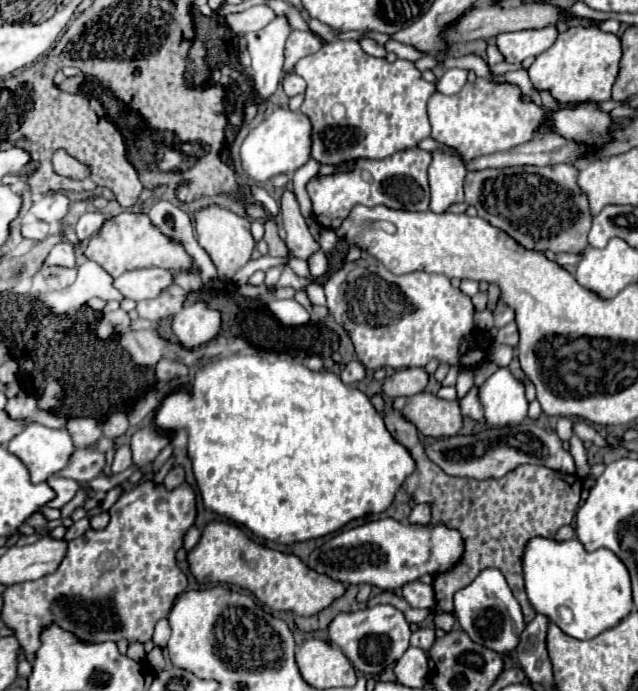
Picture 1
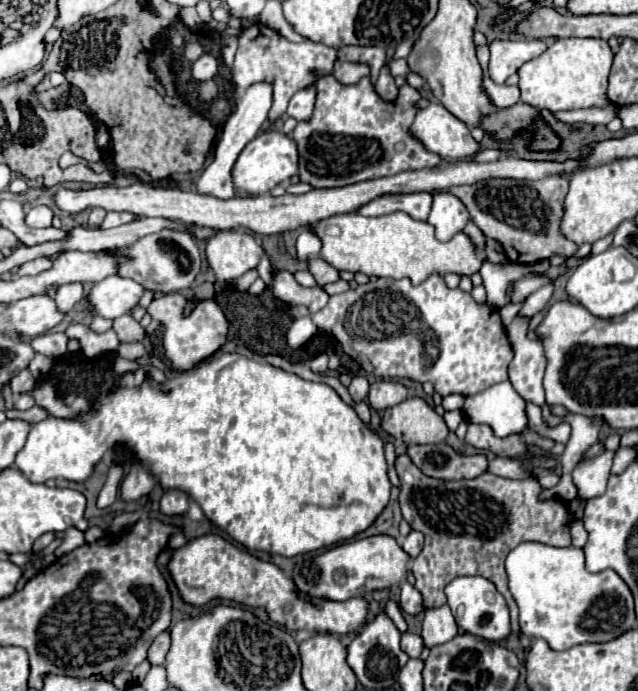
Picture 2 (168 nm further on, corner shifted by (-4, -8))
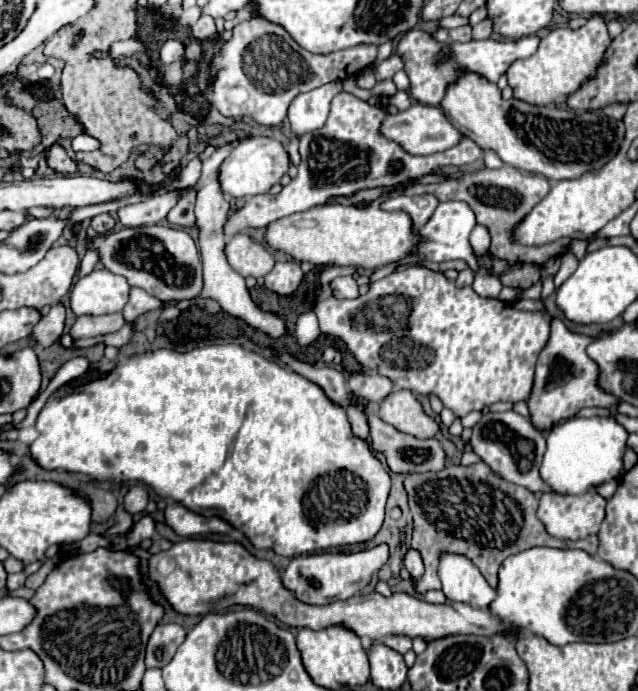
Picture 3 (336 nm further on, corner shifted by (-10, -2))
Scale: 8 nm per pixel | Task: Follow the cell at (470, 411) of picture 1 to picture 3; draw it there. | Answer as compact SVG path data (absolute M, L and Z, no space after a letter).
M514 411L484 413L482 421L472 429L470 447L492 469L492 473L500 475L502 479L522 485L534 493L548 491L548 485L542 481L542 477L538 473L542 455L544 455L544 437L522 415L518 415Z

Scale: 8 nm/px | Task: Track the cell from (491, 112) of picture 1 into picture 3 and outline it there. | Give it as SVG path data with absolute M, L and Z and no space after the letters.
M414 103L410 109L396 113L396 115L388 113L384 123L380 125L380 133L386 139L400 143L400 147L404 147L404 151L408 151L410 155L440 153L440 151L454 147L462 139L460 131L456 131L456 127L446 119L446 115L440 111L440 107L430 107L430 105L420 105L420 103Z

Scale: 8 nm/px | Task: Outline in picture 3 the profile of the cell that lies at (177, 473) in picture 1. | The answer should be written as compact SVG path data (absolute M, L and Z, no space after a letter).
M170 503L166 507L166 523L182 537L196 537L196 535L208 535L208 533L224 535L232 531L232 525L226 523L224 519L216 515L204 517L204 515L192 513L178 503Z

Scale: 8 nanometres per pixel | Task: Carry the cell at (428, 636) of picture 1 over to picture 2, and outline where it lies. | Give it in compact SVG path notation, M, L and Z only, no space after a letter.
M402 633L402 649L408 653L408 657L420 657L424 649L422 637L414 633Z

